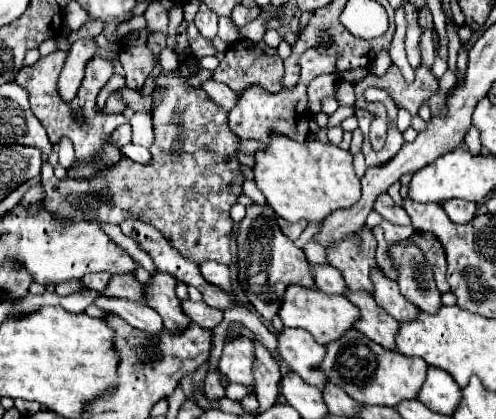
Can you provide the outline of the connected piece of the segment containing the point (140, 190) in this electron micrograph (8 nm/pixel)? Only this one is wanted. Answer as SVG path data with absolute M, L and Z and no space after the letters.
M189 59L179 65L173 73L161 73L157 77L155 85L155 113L153 113L153 125L155 125L155 143L151 145L151 163L141 165L131 159L121 159L117 167L109 167L109 171L101 171L101 175L95 175L89 179L89 183L81 183L79 179L57 179L53 175L53 169L49 163L43 165L41 171L41 185L45 189L45 201L53 211L61 211L67 219L101 219L107 223L121 223L125 219L125 213L137 215L137 219L157 227L165 237L171 237L173 245L181 251L181 255L193 259L195 263L201 263L205 259L217 261L217 263L231 263L229 253L229 233L231 233L231 217L229 209L235 205L237 195L241 195L241 183L243 175L239 171L237 159L233 159L233 147L237 147L237 137L229 131L227 125L227 113L217 107L203 89L191 89L185 79L189 75L195 75L199 69L199 63L195 59Z

